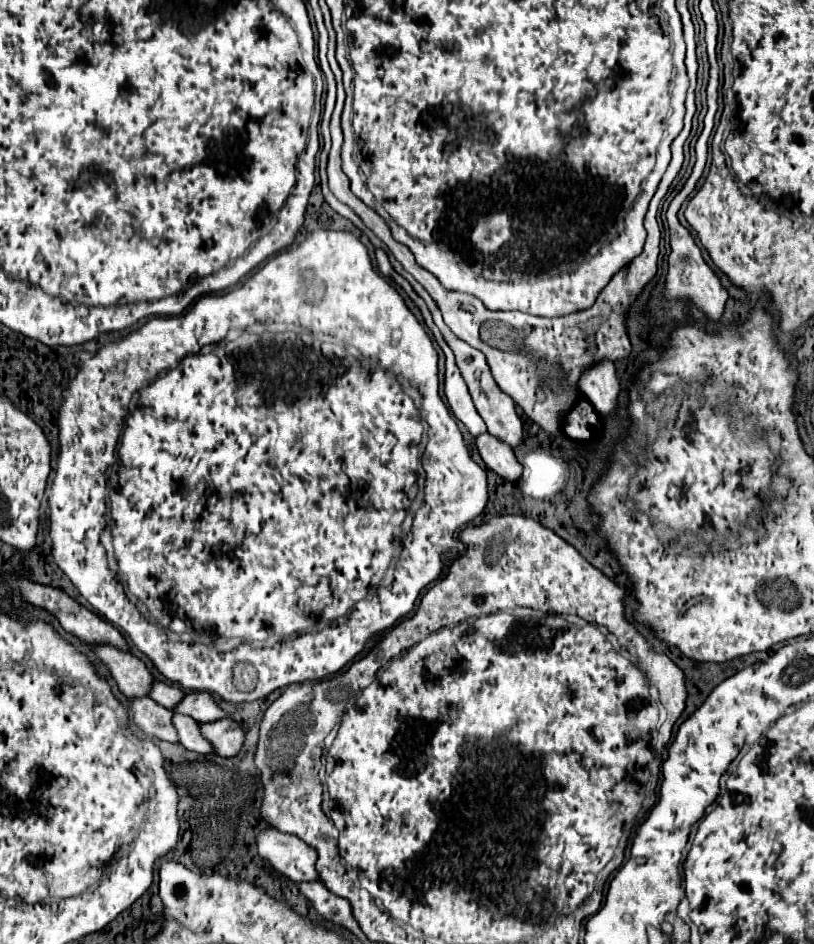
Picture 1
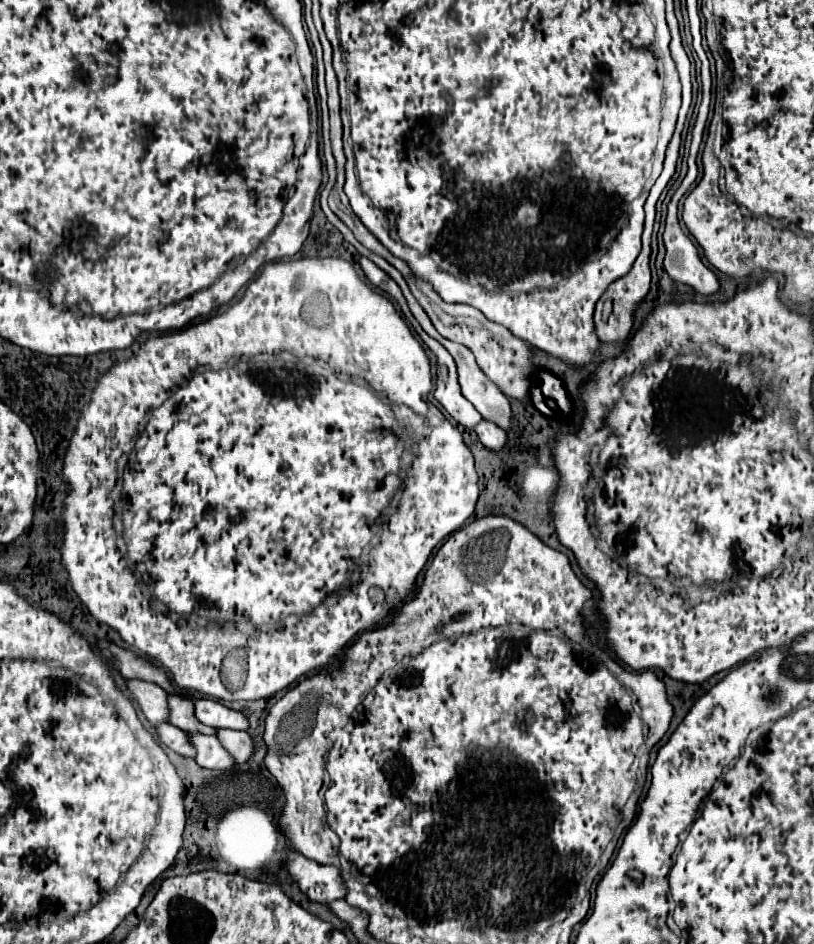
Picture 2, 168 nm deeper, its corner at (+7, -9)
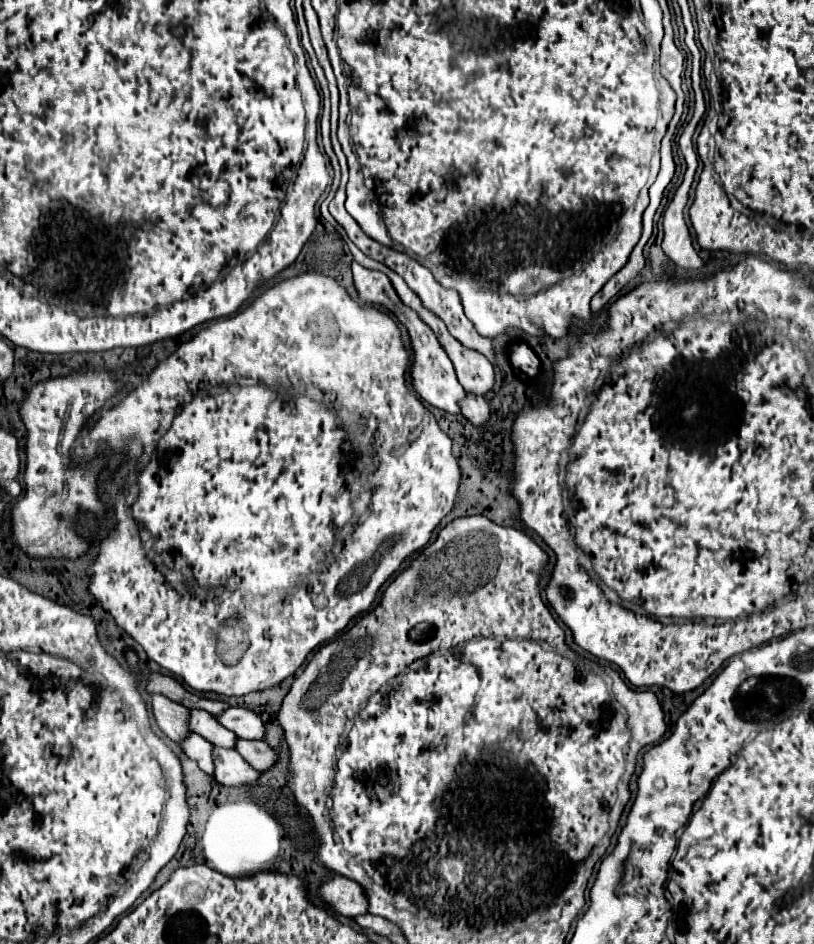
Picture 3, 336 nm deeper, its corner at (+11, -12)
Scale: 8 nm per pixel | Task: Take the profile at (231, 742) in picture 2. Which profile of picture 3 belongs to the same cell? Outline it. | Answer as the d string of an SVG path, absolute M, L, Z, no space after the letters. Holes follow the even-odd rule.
M236 740L236 752L258 772L268 770L276 762L276 752L264 740Z

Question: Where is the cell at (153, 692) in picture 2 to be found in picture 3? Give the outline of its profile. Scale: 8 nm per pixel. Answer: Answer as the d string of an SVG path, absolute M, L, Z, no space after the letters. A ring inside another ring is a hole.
M152 694L150 698L152 704L152 712L156 718L158 728L174 742L184 740L186 736L190 736L190 728L188 728L188 714L190 710L182 704L176 704L172 700L168 700L162 694Z

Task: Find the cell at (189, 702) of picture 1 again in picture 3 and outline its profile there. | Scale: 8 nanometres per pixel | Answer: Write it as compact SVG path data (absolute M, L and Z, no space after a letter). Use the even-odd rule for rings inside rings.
M226 708L222 714L216 716L216 720L232 730L238 738L246 740L262 740L264 738L264 724L258 714L246 710L246 708Z

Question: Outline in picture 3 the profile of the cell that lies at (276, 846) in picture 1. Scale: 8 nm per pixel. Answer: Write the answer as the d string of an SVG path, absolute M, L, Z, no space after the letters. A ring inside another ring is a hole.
M328 872L324 882L318 890L324 904L328 904L334 912L342 916L360 916L366 914L368 902L364 896L364 890L350 878L340 876L336 872Z

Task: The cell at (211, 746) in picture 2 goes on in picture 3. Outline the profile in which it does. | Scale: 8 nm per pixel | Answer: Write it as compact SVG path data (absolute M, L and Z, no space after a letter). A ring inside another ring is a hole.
M214 746L214 778L226 786L250 784L260 776L236 750Z

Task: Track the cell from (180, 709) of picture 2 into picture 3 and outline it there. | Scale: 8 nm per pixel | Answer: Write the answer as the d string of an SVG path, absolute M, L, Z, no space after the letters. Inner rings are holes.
M190 710L190 730L216 746L232 748L236 742L236 736L224 726L216 724L216 718L204 710Z

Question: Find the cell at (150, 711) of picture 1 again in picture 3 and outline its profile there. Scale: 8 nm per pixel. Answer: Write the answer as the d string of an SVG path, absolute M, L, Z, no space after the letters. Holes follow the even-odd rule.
M192 734L192 736L188 736L186 740L180 742L180 748L182 748L182 752L190 760L194 760L200 766L200 770L204 770L206 774L212 774L214 772L212 754L210 754L212 752L212 744L208 740L204 740L198 734Z

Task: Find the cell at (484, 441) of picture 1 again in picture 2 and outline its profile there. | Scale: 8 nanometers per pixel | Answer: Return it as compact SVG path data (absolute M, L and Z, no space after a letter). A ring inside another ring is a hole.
M482 419L474 429L476 429L480 441L492 451L502 449L502 445L506 443L506 431L488 419Z

